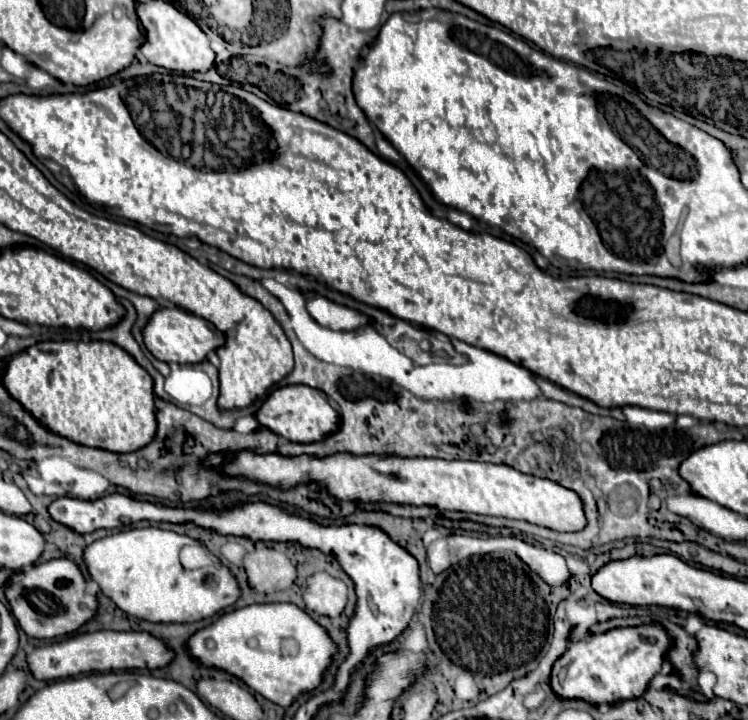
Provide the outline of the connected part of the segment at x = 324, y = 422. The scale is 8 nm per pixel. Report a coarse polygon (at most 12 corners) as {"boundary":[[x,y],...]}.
{"boundary":[[274,390],[260,426],[290,442],[318,442],[338,430],[322,390]]}

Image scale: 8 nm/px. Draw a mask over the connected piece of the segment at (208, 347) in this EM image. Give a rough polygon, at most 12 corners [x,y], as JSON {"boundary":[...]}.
{"boundary":[[160,308],[144,344],[162,362],[198,364],[224,334],[182,308]]}

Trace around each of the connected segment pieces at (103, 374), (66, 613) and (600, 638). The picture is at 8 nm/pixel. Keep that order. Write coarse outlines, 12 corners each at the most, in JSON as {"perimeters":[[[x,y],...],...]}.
{"perimeters":[[[40,342],[4,386],[48,430],[129,453],[152,378],[112,342]],[[68,558],[12,572],[4,594],[30,638],[52,640],[96,614]],[[660,624],[614,628],[566,648],[562,700],[640,698],[670,648]]]}

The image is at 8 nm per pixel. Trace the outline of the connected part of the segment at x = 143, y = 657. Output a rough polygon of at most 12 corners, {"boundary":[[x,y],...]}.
{"boundary":[[84,632],[34,648],[36,680],[154,670],[174,652],[146,632]]}

